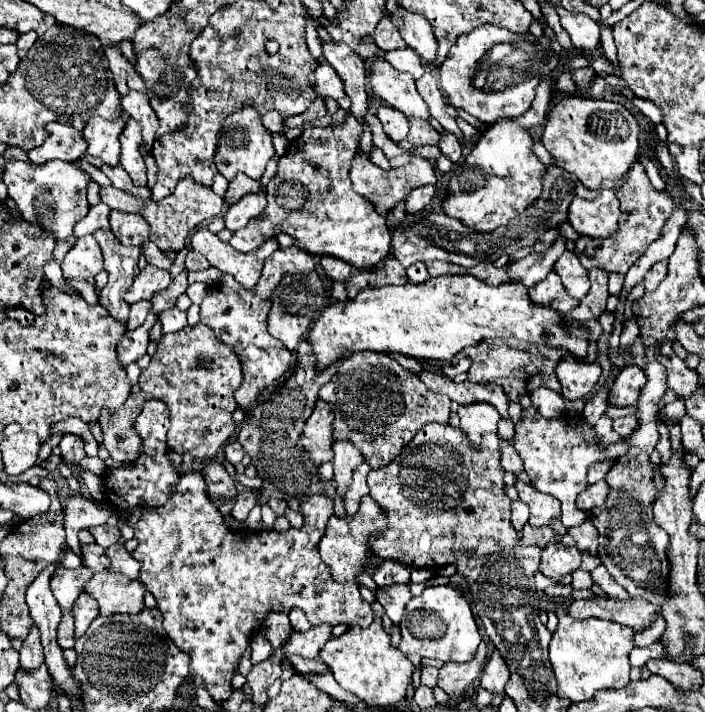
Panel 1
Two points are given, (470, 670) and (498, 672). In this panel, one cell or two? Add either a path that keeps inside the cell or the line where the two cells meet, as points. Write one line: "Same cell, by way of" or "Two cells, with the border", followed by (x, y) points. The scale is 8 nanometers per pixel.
Two cells, with the border (479, 680), (480, 675), (482, 675), (482, 667), (485, 667), (491, 648)

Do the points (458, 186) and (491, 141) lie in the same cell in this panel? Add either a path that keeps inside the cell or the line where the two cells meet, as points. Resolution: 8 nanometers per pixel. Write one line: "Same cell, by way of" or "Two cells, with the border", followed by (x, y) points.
Same cell, by way of (485, 170)

